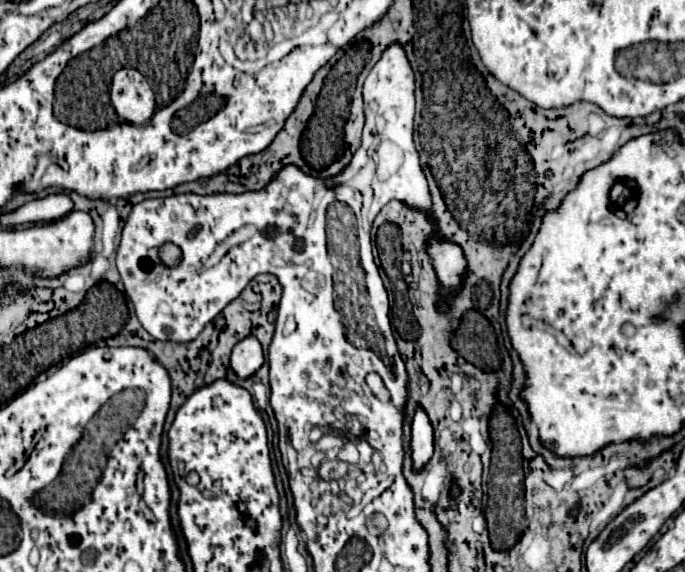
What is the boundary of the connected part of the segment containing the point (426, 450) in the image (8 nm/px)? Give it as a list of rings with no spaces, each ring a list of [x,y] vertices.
[[[417,405],[411,421],[411,461],[415,473],[421,473],[433,457],[433,441],[435,437],[429,415],[421,405]]]

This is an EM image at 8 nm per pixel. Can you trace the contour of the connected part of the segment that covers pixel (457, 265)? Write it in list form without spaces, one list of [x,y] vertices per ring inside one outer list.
[[[433,231],[433,235],[427,237],[425,243],[427,255],[431,259],[431,265],[437,275],[439,283],[439,301],[435,303],[443,313],[451,311],[451,299],[461,295],[465,281],[467,281],[467,257],[461,249],[461,245],[445,239],[439,231]]]

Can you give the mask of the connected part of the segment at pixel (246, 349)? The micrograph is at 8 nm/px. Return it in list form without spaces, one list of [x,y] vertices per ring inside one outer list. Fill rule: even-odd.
[[[245,337],[233,347],[231,353],[231,369],[237,377],[249,379],[253,377],[263,365],[263,349],[255,337]]]

